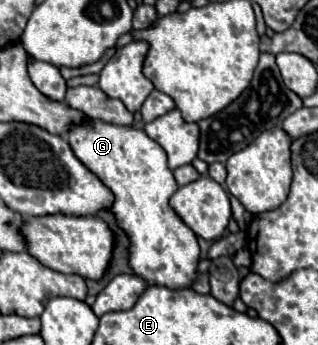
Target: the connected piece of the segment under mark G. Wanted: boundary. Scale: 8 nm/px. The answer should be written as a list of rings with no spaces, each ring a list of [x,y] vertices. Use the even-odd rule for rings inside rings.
[[[86,117],[82,123],[72,125],[68,129],[68,143],[74,151],[74,155],[114,193],[114,205],[112,213],[118,219],[118,225],[128,233],[130,237],[130,267],[138,277],[148,281],[150,285],[164,285],[170,289],[182,289],[190,287],[190,283],[196,279],[196,265],[200,257],[200,247],[196,241],[194,231],[180,219],[180,215],[170,207],[170,197],[176,193],[178,183],[172,175],[172,171],[166,165],[166,153],[156,145],[154,139],[150,139],[142,127],[122,127],[122,125],[110,125],[106,121],[96,121]]]

